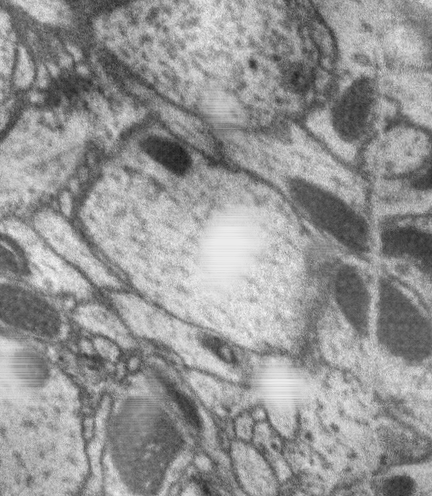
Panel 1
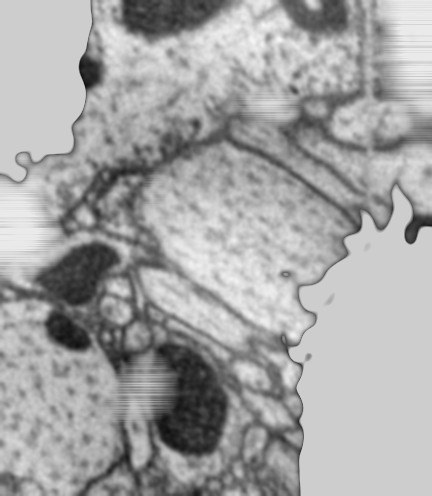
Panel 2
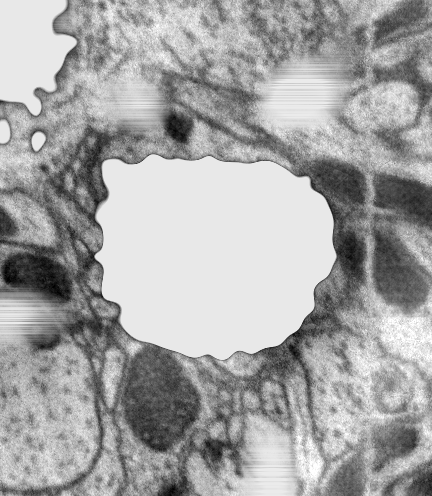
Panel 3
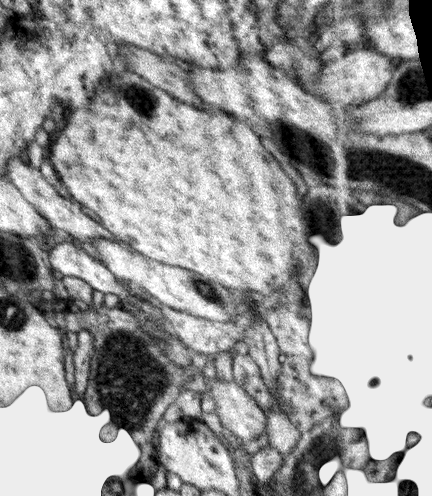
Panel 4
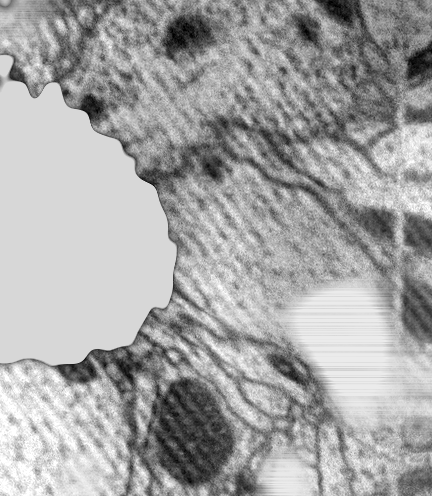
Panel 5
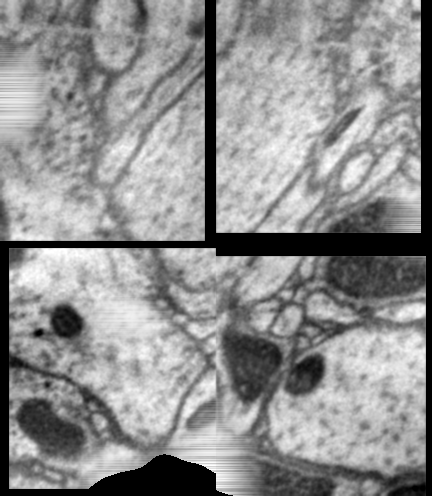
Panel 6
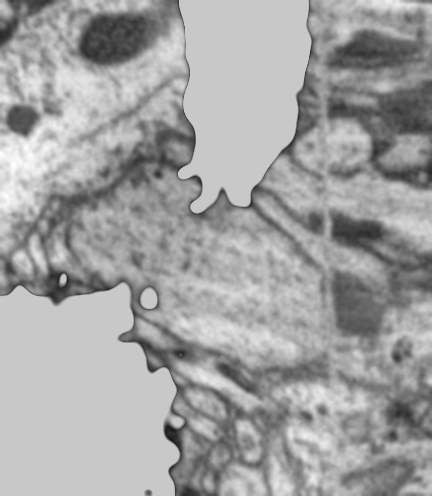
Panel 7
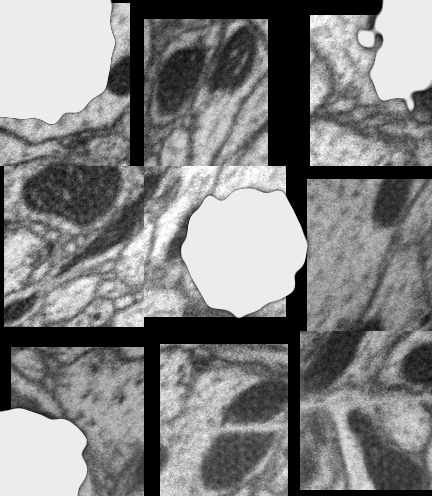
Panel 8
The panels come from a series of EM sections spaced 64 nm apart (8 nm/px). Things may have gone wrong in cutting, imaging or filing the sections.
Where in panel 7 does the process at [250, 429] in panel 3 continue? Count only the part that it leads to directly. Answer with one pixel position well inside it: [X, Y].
[240, 486]

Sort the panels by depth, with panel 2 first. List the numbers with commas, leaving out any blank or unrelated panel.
2, 6, 7, 5, 3, 4, 1, 8

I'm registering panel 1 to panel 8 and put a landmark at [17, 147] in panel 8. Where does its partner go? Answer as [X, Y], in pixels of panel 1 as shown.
[85, 481]

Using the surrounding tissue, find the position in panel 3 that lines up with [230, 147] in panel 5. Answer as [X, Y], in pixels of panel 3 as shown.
[199, 111]

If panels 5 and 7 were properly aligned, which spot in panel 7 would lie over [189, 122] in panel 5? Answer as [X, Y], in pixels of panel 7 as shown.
[112, 127]

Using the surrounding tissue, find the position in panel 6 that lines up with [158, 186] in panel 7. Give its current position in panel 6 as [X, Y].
[129, 204]

